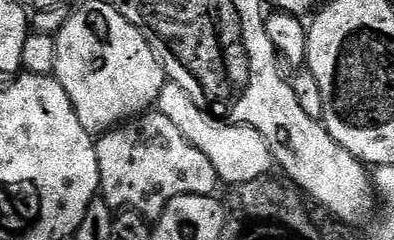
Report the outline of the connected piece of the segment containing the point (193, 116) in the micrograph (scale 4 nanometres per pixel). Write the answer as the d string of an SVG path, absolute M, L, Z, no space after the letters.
M167 80L158 96L156 109L157 112L168 115L168 119L172 119L172 123L176 123L180 131L184 131L186 138L196 147L200 147L204 155L208 155L208 163L216 167L219 182L226 184L227 181L227 186L233 187L240 183L248 183L252 179L260 179L271 172L270 148L260 131L247 125L232 125L211 115L176 82Z

